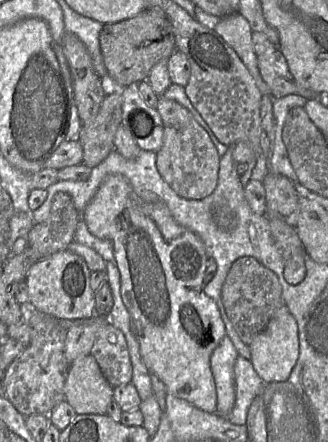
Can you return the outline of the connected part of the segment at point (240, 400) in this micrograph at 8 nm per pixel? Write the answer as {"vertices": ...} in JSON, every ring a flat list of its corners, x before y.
{"vertices":[[238,356,234,365,235,403,226,418,234,425,246,425,247,413,255,397,262,393,265,383,257,375,250,360]]}

